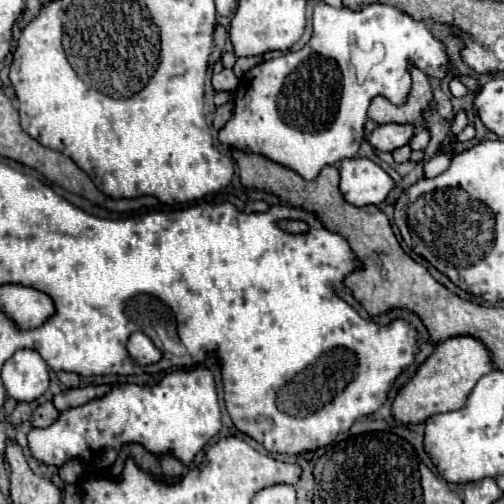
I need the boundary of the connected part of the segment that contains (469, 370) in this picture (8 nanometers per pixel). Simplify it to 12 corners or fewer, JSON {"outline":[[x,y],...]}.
{"outline":[[474,336],[438,342],[394,398],[406,424],[466,404],[494,370]]}

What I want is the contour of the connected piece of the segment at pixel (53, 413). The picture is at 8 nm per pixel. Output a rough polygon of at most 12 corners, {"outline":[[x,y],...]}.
{"outline":[[52,402],[34,410],[32,424],[54,424],[58,410]]}

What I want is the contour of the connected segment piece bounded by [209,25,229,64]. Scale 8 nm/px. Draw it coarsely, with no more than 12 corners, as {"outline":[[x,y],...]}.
{"outline":[[217,25],[214,32],[214,52],[209,64],[221,58],[229,39],[228,31]]}

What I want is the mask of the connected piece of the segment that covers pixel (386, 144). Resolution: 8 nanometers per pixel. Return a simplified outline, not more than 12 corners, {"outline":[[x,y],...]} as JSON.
{"outline":[[382,124],[368,136],[380,152],[408,144],[412,126]]}

